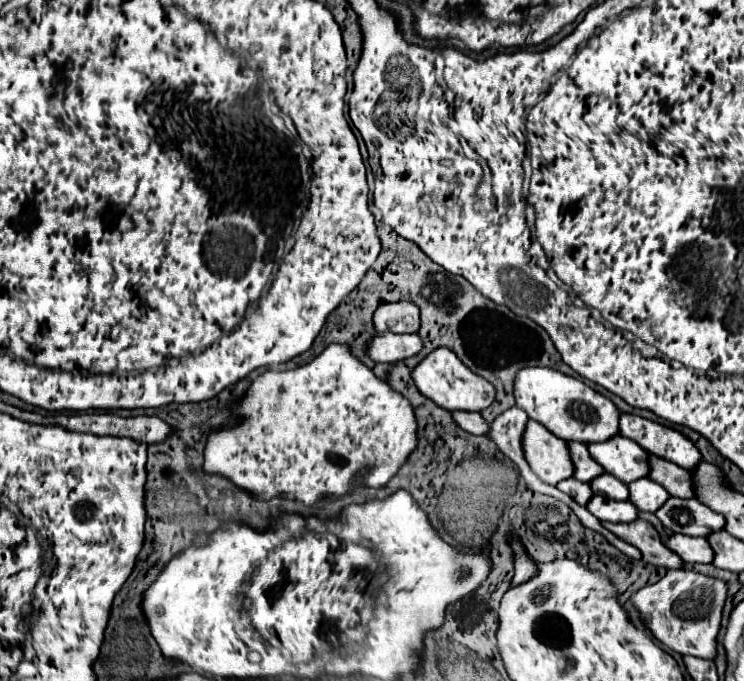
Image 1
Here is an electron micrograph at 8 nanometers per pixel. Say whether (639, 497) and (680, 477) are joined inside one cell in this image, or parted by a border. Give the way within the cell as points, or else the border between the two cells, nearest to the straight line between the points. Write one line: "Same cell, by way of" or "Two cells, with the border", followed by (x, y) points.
Two cells, with the border (647, 477), (650, 478), (650, 480), (654, 480), (654, 482), (658, 482), (660, 486), (663, 486), (670, 493), (671, 497)

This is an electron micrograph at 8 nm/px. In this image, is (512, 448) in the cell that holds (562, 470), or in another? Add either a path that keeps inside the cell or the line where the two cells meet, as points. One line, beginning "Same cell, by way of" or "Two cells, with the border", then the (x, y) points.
Two cells, with the border (529, 419), (526, 422), (521, 441), (524, 458), (532, 472), (542, 482), (552, 486), (556, 485)

